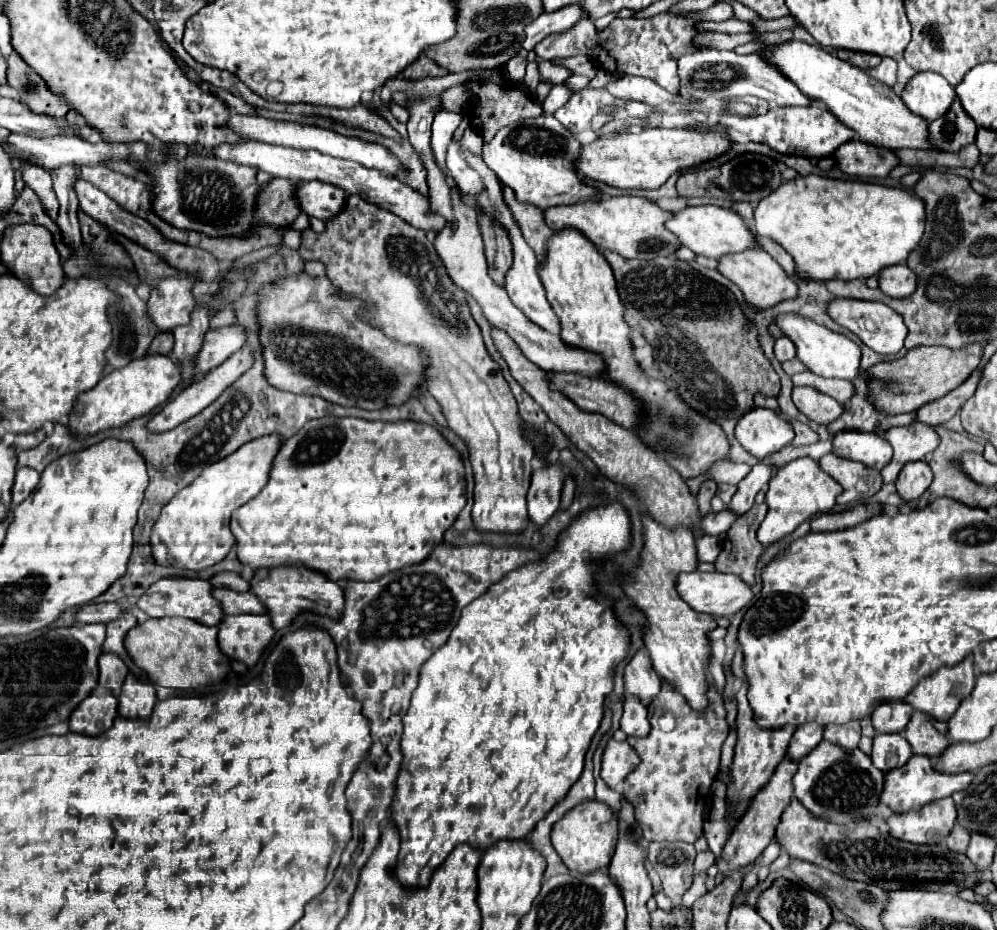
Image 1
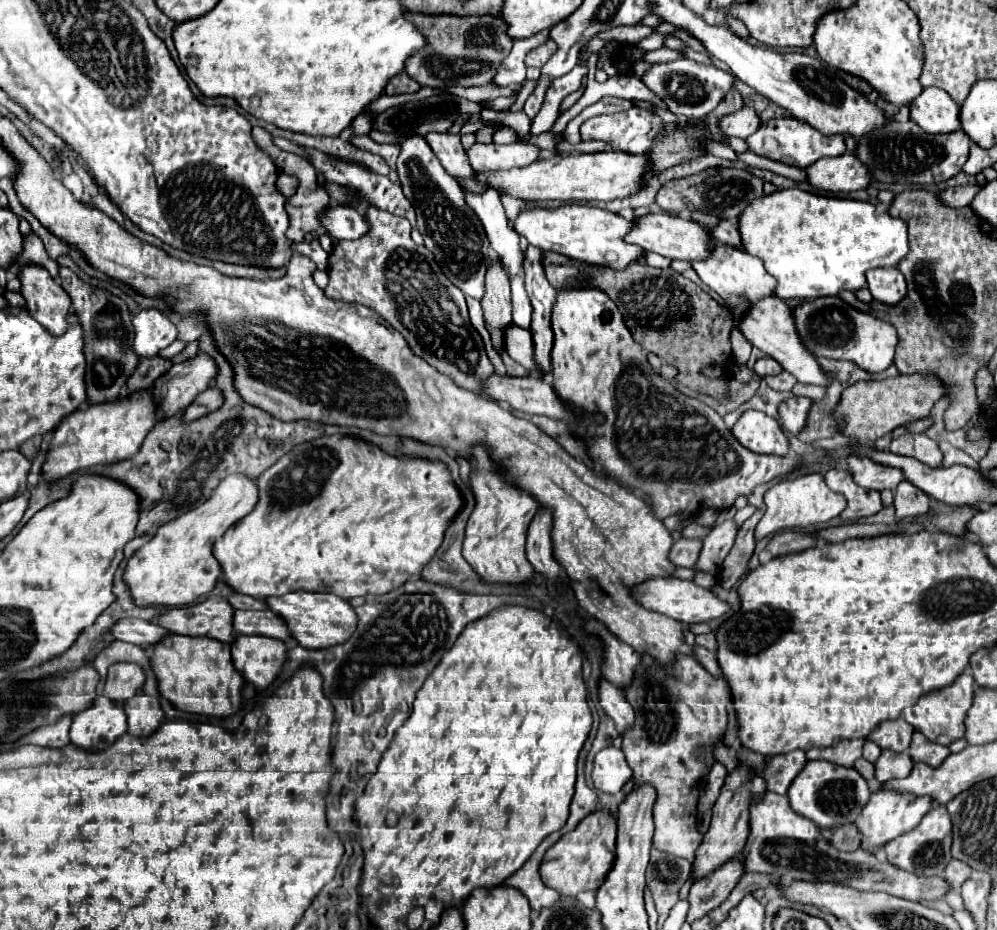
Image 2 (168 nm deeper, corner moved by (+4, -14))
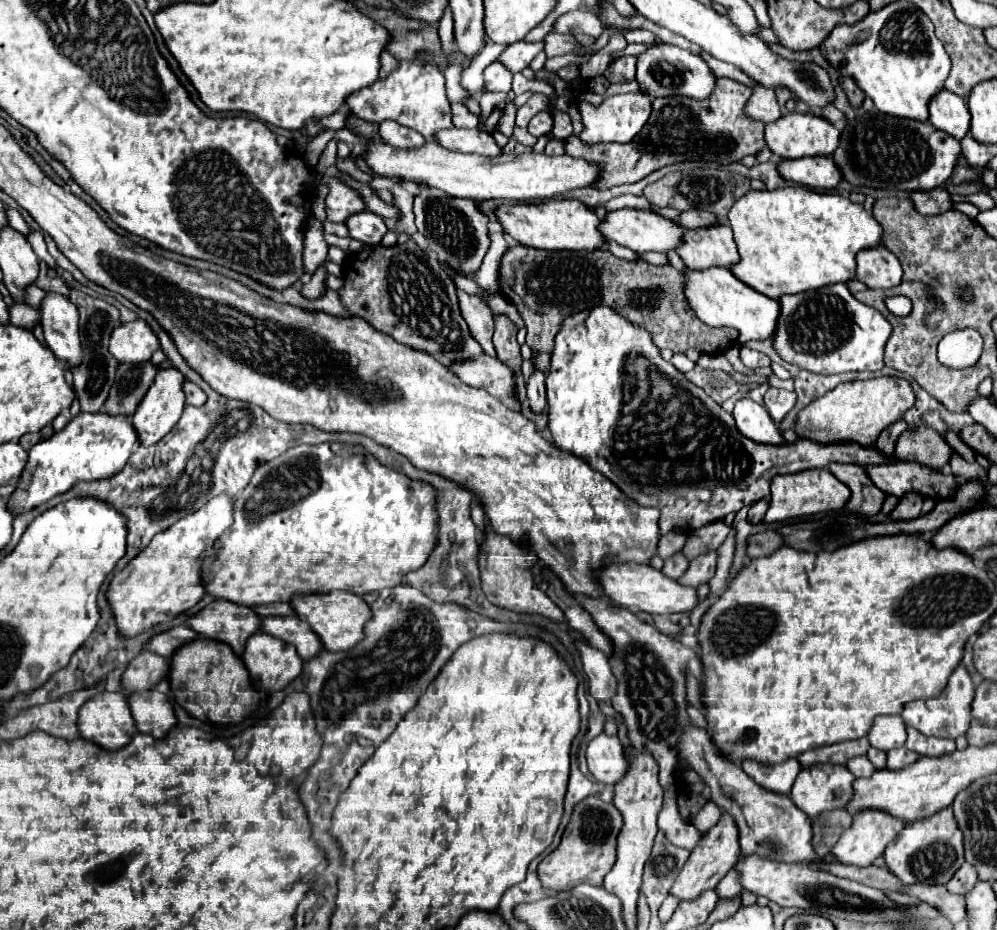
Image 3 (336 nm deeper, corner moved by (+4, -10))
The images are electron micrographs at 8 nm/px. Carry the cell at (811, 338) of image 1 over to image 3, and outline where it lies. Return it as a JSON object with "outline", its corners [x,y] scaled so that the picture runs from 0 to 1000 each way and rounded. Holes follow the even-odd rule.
{"outline":[[[714,286],[710,290],[686,292],[686,320],[692,333],[710,351],[732,351],[741,357],[739,369],[745,371],[750,366],[770,366],[776,361],[778,344],[782,338],[782,327],[766,316],[760,316],[746,303],[742,303],[730,288]]]}

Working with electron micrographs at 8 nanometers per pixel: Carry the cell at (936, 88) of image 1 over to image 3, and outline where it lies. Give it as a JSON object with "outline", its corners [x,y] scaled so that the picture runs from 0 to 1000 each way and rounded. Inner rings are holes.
{"outline":[[[951,97],[939,101],[933,110],[933,131],[955,148],[965,151],[973,140],[973,120],[967,105]]]}

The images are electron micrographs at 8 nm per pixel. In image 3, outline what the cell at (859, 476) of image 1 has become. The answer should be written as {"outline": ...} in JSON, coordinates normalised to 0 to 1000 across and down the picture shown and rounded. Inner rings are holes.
{"outline":[[[835,497],[830,505],[853,525],[853,538],[849,540],[848,547],[850,551],[858,552],[863,556],[873,556],[883,551],[885,540],[889,531],[885,527],[879,527],[875,523],[875,516],[871,514],[871,508],[867,501],[861,499],[843,499]]]}

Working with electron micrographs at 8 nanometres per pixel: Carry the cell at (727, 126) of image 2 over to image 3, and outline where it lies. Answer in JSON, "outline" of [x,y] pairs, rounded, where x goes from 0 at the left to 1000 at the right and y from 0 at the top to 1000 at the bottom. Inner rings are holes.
{"outline":[[[762,92],[762,99],[756,97],[754,108],[750,108],[748,120],[752,123],[752,127],[756,127],[756,129],[760,127],[768,133],[772,133],[784,125],[780,108],[778,108],[778,99],[770,97],[768,92]]]}

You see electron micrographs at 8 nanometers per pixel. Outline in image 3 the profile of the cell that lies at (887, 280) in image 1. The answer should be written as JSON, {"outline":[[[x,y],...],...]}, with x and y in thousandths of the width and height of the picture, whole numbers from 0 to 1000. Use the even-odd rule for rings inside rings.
{"outline":[[[887,262],[863,269],[859,282],[859,299],[871,310],[897,310],[905,301],[903,280]]]}

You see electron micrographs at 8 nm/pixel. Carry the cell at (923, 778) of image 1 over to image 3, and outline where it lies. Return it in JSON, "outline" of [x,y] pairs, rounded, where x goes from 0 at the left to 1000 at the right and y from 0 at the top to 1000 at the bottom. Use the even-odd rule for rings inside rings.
{"outline":[[[883,871],[861,873],[855,888],[835,912],[835,920],[843,929],[855,929],[861,933],[873,931],[881,920],[885,920],[889,908],[895,905],[905,890],[905,882],[893,880]]]}

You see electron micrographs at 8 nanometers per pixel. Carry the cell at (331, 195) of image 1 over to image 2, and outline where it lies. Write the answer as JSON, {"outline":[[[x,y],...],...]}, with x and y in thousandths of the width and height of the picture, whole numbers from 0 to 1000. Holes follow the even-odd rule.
{"outline":[[[335,219],[321,228],[323,245],[337,258],[355,258],[369,249],[369,241],[363,228],[353,222]]]}

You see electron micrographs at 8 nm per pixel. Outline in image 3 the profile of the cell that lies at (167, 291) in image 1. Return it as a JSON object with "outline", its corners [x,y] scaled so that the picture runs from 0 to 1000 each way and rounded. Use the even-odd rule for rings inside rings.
{"outline":[[[134,344],[128,348],[118,351],[110,361],[108,376],[116,385],[116,389],[148,389],[152,378],[158,376],[158,363],[150,355],[150,351],[144,344]]]}

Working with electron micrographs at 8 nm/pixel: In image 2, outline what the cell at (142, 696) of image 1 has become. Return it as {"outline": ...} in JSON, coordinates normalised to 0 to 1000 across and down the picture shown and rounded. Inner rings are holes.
{"outline":[[[138,744],[128,755],[124,755],[128,770],[128,789],[132,791],[150,791],[164,774],[158,748],[148,748]]]}

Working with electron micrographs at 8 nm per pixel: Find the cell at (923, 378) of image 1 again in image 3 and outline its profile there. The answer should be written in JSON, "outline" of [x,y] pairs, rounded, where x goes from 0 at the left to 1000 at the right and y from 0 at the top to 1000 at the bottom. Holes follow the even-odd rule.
{"outline":[[[875,406],[841,413],[837,419],[828,422],[824,428],[812,432],[798,449],[796,462],[800,471],[808,471],[820,477],[847,477],[857,475],[865,480],[875,480],[881,467],[905,449],[905,445],[915,439],[917,422],[907,406]]]}

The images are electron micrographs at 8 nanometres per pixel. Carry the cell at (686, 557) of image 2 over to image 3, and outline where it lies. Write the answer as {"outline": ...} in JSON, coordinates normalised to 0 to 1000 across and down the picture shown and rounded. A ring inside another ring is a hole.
{"outline":[[[678,594],[676,598],[672,598],[670,602],[666,602],[666,611],[664,611],[664,617],[670,619],[670,622],[682,622],[686,615],[690,613],[690,602],[684,594]]]}

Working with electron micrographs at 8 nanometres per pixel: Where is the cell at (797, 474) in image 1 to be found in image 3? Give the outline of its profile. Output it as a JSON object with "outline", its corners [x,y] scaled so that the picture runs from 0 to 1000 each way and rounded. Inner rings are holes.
{"outline":[[[812,503],[812,505],[798,508],[798,510],[778,510],[778,514],[774,514],[772,527],[774,527],[772,529],[772,544],[766,555],[766,561],[782,561],[782,559],[798,557],[798,555],[818,553],[824,548],[841,548],[853,535],[851,523],[847,523],[828,503]]]}

